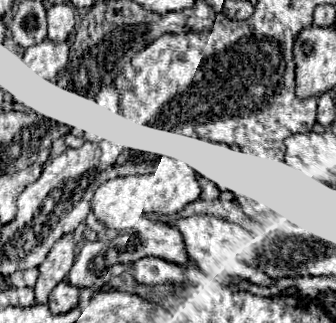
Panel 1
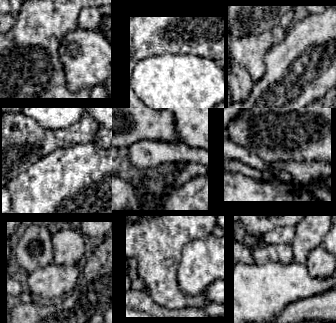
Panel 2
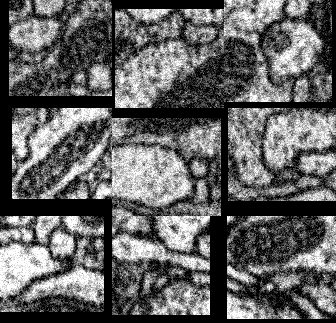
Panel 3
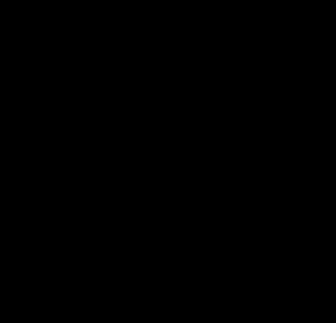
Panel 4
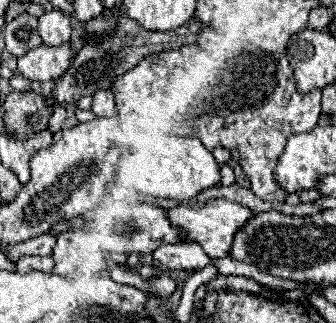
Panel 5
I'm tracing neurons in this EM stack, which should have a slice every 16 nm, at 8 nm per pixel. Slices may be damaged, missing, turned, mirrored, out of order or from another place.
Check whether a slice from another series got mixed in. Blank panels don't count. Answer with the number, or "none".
none

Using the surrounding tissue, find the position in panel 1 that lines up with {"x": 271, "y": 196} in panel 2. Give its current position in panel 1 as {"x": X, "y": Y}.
{"x": 278, "y": 311}

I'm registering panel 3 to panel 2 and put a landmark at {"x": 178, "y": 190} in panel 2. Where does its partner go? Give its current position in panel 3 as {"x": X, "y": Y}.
{"x": 157, "y": 291}

